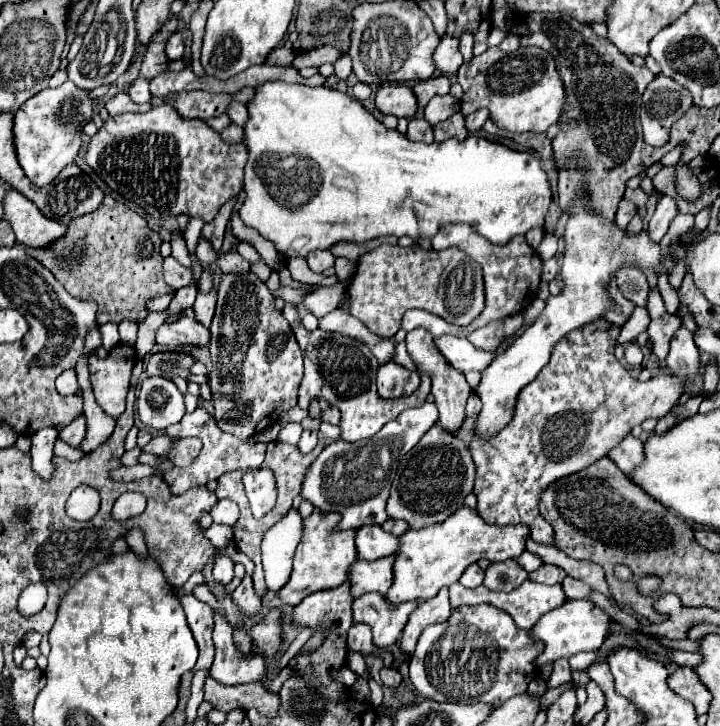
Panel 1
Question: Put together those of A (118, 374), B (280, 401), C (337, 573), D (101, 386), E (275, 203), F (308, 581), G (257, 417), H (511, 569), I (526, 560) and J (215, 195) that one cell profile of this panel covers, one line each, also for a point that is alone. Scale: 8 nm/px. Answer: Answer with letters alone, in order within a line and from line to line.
A D
B G
C F
E
H
I
J

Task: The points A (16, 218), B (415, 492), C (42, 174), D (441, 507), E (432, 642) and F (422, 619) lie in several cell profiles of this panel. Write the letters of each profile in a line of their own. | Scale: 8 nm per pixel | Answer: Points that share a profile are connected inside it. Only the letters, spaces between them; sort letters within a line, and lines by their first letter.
A
B D
C
E
F

